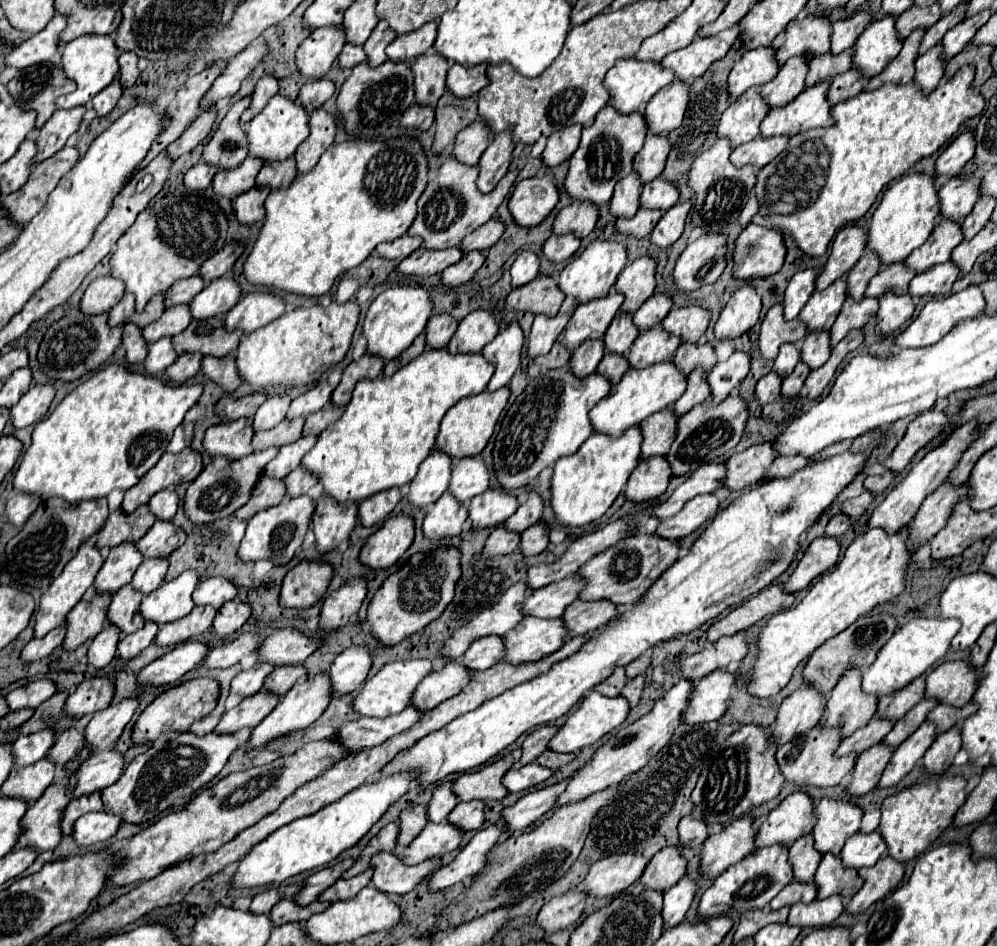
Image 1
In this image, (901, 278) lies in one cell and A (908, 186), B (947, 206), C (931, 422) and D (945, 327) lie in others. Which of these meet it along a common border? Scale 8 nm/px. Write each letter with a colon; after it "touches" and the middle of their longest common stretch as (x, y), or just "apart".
A: touches (891, 264)
B: apart
C: apart
D: apart

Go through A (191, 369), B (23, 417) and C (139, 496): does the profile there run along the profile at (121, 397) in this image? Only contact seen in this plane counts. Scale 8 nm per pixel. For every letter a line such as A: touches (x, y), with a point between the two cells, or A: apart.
A: touches (178, 384)
B: touches (39, 420)
C: touches (146, 472)

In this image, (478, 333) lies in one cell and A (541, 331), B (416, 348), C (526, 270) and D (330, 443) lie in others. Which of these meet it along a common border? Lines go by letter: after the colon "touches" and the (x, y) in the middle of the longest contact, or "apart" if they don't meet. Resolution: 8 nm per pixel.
A: apart
B: apart
C: apart
D: touches (461, 353)

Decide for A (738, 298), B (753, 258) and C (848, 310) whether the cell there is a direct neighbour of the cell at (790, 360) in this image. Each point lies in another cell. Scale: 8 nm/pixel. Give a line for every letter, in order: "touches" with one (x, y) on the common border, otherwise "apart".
A: apart
B: apart
C: apart

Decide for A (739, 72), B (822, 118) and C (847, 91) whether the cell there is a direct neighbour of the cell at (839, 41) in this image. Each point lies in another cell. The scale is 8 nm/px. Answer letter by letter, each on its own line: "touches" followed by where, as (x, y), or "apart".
A: apart
B: apart
C: apart

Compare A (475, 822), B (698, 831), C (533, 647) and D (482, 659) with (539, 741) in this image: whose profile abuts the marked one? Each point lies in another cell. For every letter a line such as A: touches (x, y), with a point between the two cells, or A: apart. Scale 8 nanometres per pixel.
A: apart
B: apart
C: apart
D: apart

